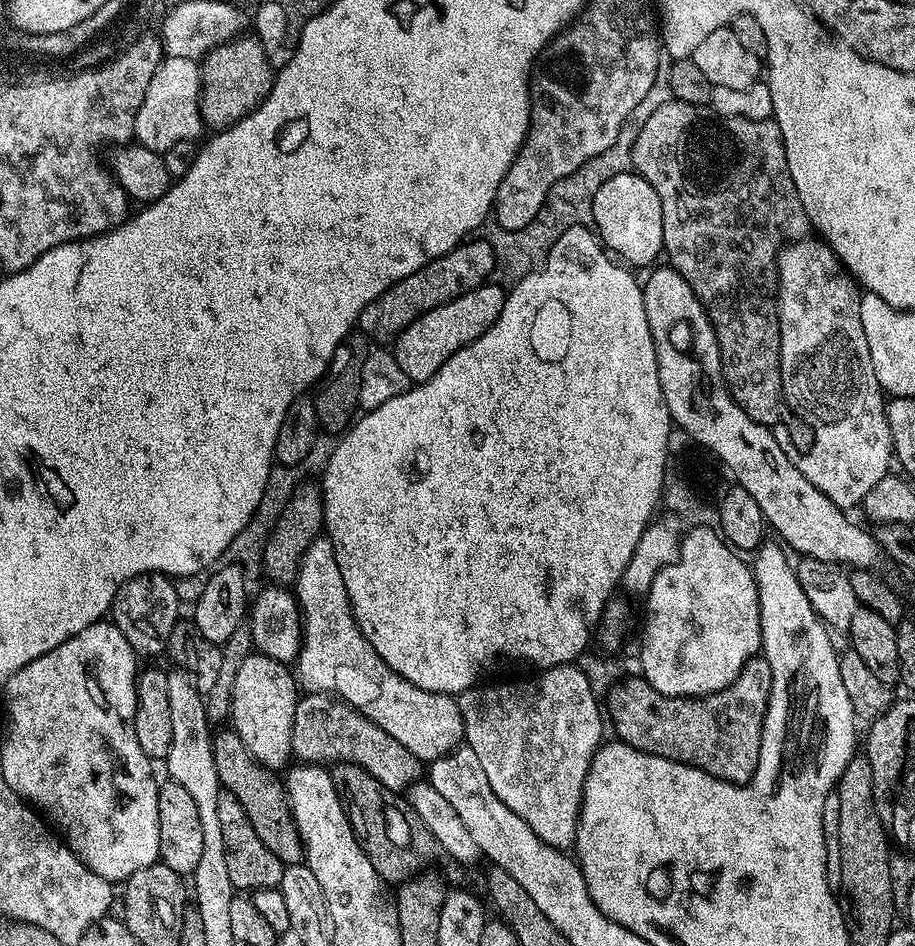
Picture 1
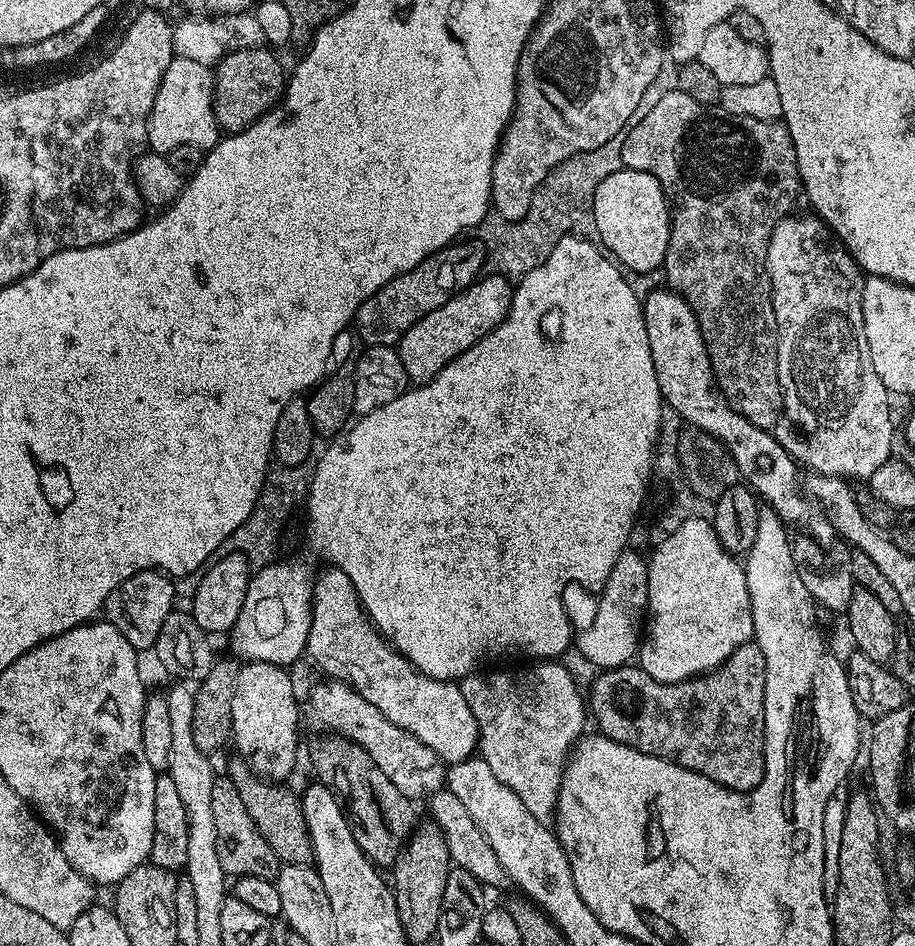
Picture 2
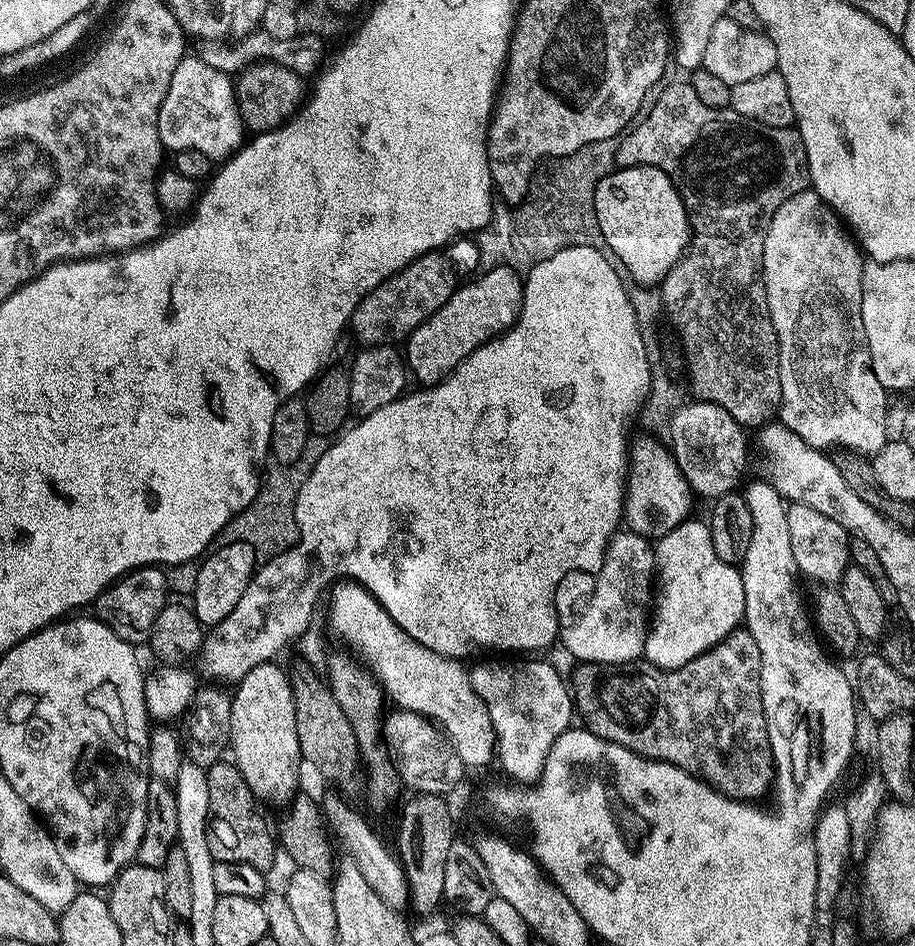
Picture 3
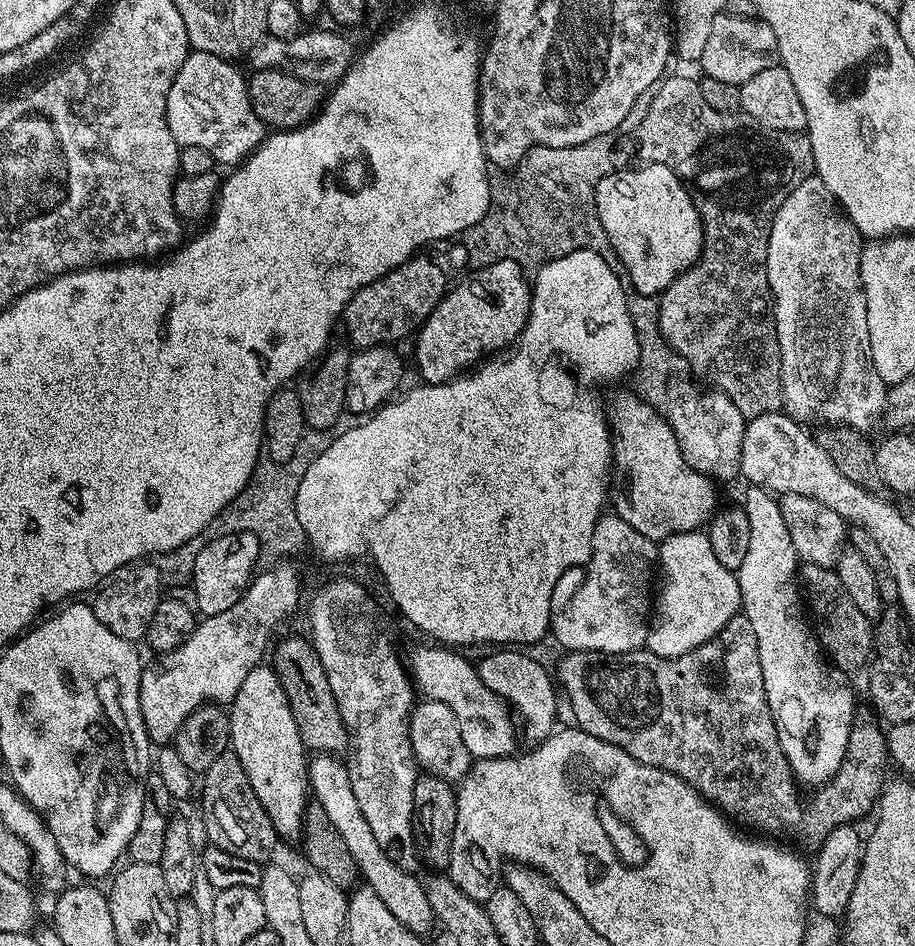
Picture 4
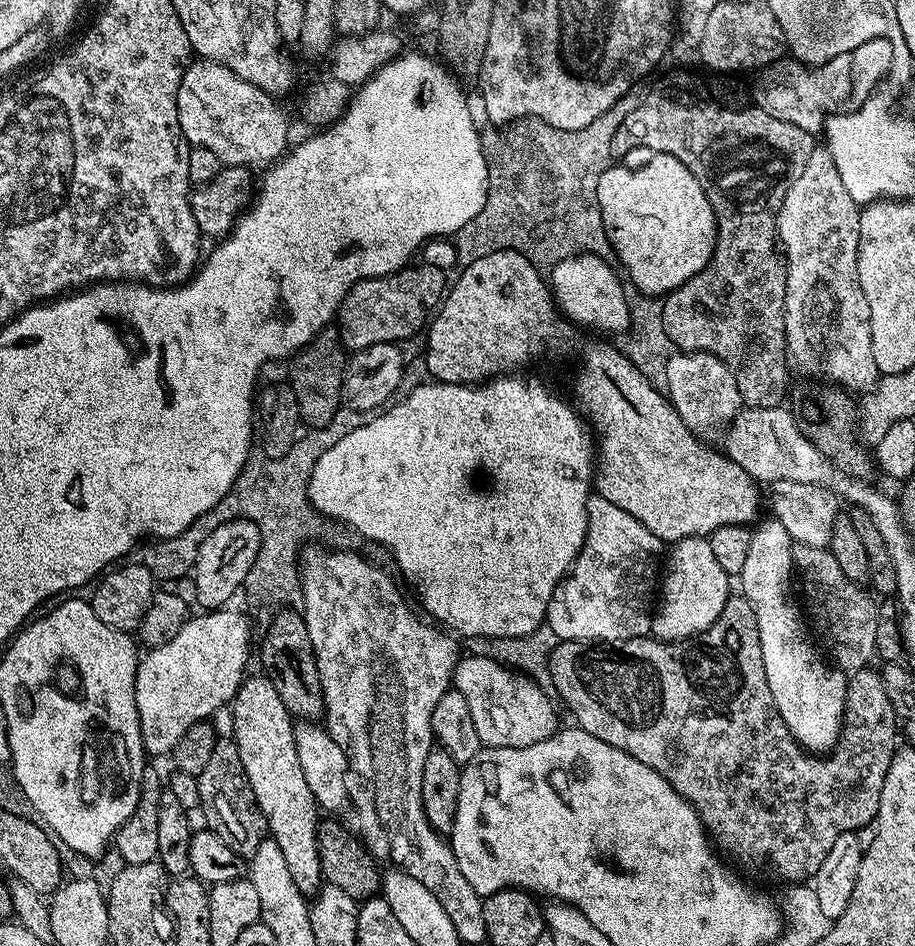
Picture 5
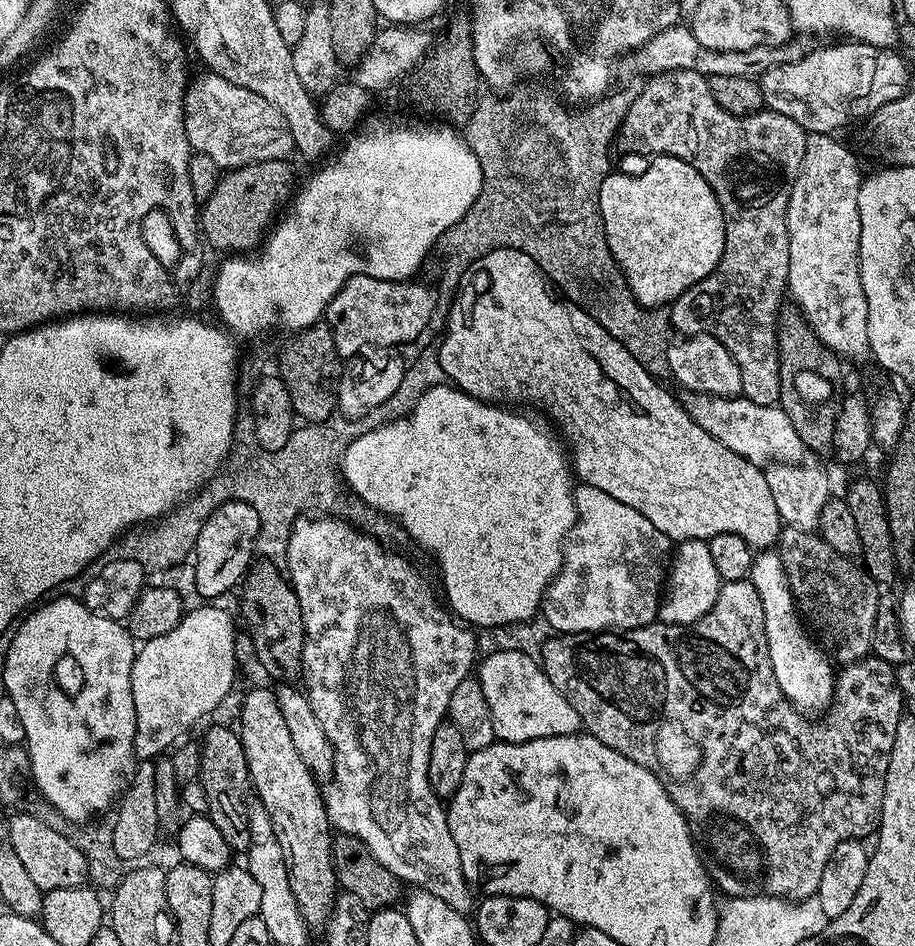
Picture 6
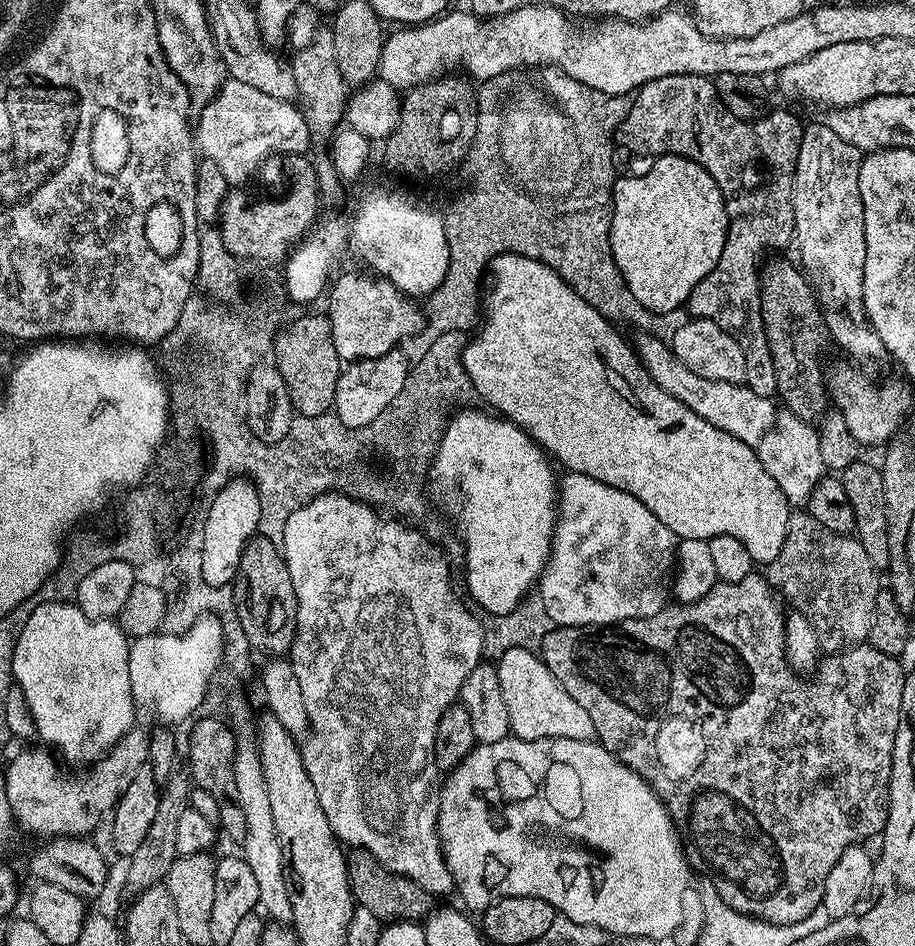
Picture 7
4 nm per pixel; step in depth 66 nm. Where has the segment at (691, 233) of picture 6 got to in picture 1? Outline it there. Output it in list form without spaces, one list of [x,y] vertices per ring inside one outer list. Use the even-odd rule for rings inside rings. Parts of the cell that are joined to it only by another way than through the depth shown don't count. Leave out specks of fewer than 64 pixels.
[[[635,171],[618,174],[598,187],[598,194],[593,198],[592,224],[605,249],[625,265],[652,266],[657,263],[656,255],[659,257],[663,253],[662,202],[658,202],[654,186],[650,186],[646,178],[637,176]]]

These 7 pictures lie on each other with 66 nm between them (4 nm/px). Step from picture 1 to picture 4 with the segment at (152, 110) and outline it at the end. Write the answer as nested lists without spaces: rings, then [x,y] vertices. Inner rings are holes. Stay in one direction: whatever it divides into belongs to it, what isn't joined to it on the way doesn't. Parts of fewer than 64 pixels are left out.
[[[189,51],[186,62],[182,62],[182,70],[178,70],[166,98],[166,122],[170,126],[170,134],[174,134],[180,147],[202,146],[202,150],[210,150],[217,165],[228,164],[227,166],[239,165],[240,161],[251,156],[266,135],[266,125],[260,121],[258,114],[254,114],[245,73],[240,73],[232,64],[235,63],[231,59],[209,52]]]

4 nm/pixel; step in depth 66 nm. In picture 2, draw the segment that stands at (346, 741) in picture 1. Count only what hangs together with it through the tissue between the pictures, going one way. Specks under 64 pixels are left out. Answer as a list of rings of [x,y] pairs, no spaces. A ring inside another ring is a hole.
[[[324,678],[321,681],[302,700],[302,724],[307,731],[309,728],[316,732],[312,734],[339,733],[347,740],[353,740],[362,746],[362,750],[366,750],[366,754],[370,754],[374,766],[378,766],[378,770],[382,770],[382,774],[386,774],[386,778],[390,778],[390,782],[394,782],[402,794],[413,798],[428,798],[433,792],[439,792],[445,787],[445,769],[432,768],[438,764],[438,758],[430,746],[418,742],[414,734],[394,726],[394,722],[370,706],[370,702],[363,700],[345,681],[335,678]]]

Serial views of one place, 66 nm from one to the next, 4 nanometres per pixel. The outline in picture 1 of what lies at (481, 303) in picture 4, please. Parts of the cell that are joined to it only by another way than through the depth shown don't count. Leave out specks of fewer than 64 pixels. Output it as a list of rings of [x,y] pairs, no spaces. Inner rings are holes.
[[[485,282],[462,294],[462,298],[453,298],[446,302],[446,306],[422,314],[422,318],[410,322],[410,326],[406,326],[404,333],[394,341],[398,366],[402,366],[402,371],[414,382],[429,380],[455,352],[462,350],[462,346],[474,342],[494,326],[498,314],[502,314],[505,295],[505,289],[499,283]]]

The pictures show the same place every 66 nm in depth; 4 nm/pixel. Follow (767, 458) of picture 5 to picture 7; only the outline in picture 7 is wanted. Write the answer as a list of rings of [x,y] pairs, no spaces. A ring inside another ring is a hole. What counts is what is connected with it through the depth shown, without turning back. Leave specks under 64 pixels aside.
[[[640,334],[637,337],[634,347],[644,367],[648,369],[652,381],[662,390],[666,390],[670,398],[678,398],[678,402],[694,410],[694,414],[706,418],[706,422],[718,426],[718,430],[726,430],[726,434],[753,446],[759,445],[773,431],[778,420],[778,411],[776,412],[769,397],[754,394],[754,390],[750,390],[745,383],[731,384],[702,378],[686,367],[661,337],[651,334]]]

